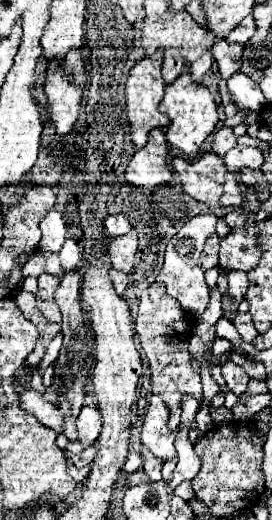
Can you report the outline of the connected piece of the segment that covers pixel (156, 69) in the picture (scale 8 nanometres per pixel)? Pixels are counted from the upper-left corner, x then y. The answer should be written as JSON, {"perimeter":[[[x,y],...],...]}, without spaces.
{"perimeter":[[[156,50],[152,56],[142,58],[140,62],[134,64],[134,68],[128,74],[128,82],[126,82],[126,114],[130,120],[130,138],[134,142],[136,148],[142,148],[146,144],[146,136],[152,128],[164,128],[168,124],[168,118],[158,112],[158,104],[164,96],[164,80],[160,76],[160,66],[162,66],[162,52],[164,50]]]}

